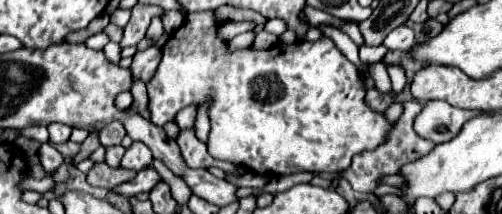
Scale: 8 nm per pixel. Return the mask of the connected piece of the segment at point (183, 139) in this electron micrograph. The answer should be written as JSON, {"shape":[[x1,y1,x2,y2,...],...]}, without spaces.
{"shape":[[188,130,188,132,180,132,178,136,178,146,180,146,180,154,182,154,182,160,186,162,188,168,208,168,210,166,221,168,224,172,240,176,234,164,230,162,216,160,208,154,206,150,206,144,202,144,196,136,194,136,194,130]]}

